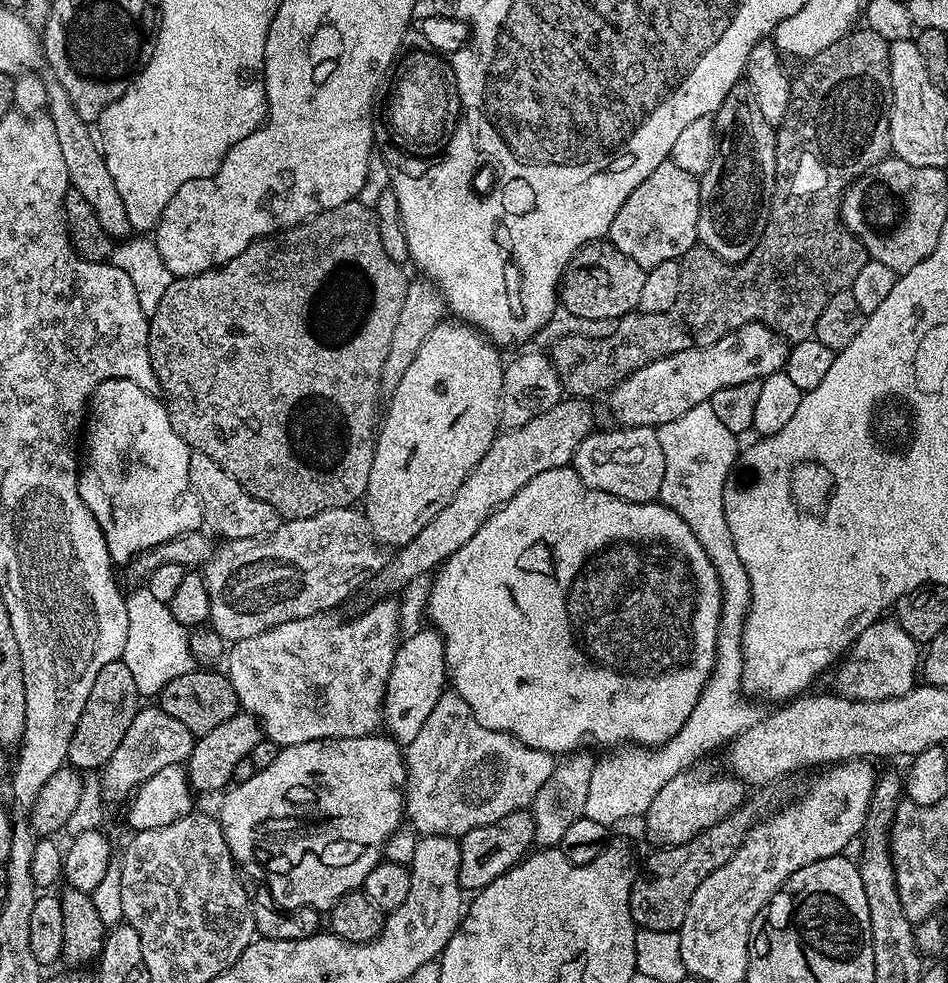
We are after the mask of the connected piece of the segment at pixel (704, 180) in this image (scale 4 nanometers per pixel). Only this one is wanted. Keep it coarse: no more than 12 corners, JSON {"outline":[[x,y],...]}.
{"outline":[[736,84],[714,113],[698,240],[739,264],[773,211],[776,128]]}

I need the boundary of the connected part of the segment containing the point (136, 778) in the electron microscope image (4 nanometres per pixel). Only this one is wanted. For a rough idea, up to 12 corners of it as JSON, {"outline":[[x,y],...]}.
{"outline":[[159,706],[141,707],[102,769],[107,799],[184,764],[192,732]]}

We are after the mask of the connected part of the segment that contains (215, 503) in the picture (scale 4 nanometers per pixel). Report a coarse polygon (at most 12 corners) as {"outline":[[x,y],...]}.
{"outline":[[207,454],[190,486],[221,541],[269,536],[282,518]]}

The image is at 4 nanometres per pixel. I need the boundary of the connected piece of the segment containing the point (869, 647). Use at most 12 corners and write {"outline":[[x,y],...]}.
{"outline":[[881,618],[835,669],[839,695],[885,700],[917,687],[922,652]]}

